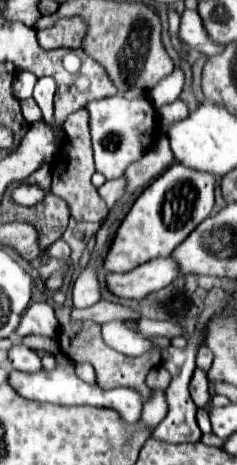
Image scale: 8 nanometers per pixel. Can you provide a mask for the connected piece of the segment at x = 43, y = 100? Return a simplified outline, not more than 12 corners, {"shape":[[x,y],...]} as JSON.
{"shape":[[41,77],[33,99],[43,111],[43,119],[53,123],[55,79]]}

